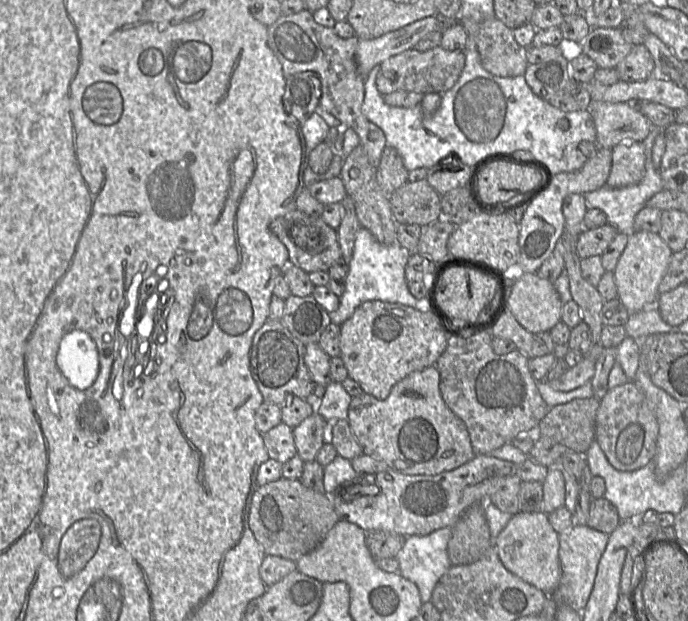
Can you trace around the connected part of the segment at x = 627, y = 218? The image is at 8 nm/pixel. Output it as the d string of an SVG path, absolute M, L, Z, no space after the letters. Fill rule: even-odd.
M646 158L645 174L638 183L621 188L606 184L588 192L584 194L587 208L602 210L608 224L615 227L618 233L632 234L636 214L653 195L664 189L659 168L653 166L652 158Z

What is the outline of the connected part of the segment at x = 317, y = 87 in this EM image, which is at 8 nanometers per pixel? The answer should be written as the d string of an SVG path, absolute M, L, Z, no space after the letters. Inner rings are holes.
M312 71L293 74L286 79L282 97L284 110L302 125L316 111L322 90L318 75Z

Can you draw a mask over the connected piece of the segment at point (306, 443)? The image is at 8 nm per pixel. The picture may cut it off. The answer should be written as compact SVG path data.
M315 412L293 428L297 455L304 463L315 460L317 452L327 440L328 423Z

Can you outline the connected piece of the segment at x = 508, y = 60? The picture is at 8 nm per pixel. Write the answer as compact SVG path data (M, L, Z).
M496 17L483 21L475 43L484 69L495 76L524 75L528 66L526 48L520 46L508 28Z

